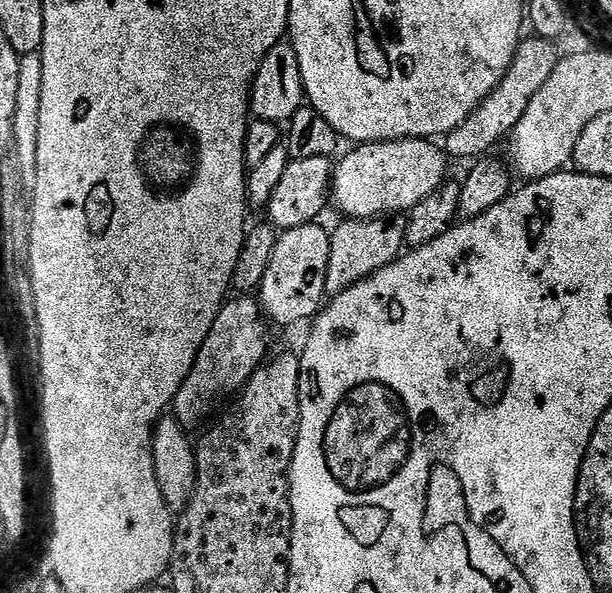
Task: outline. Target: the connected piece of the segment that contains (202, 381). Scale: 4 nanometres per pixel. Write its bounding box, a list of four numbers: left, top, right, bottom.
[174,296,268,428]

